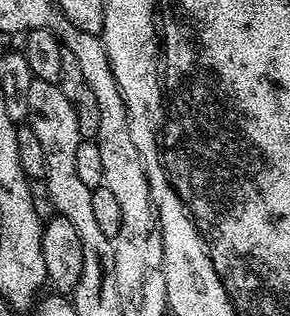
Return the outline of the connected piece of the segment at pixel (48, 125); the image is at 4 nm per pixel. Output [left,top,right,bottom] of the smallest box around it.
[27,79,117,289]

